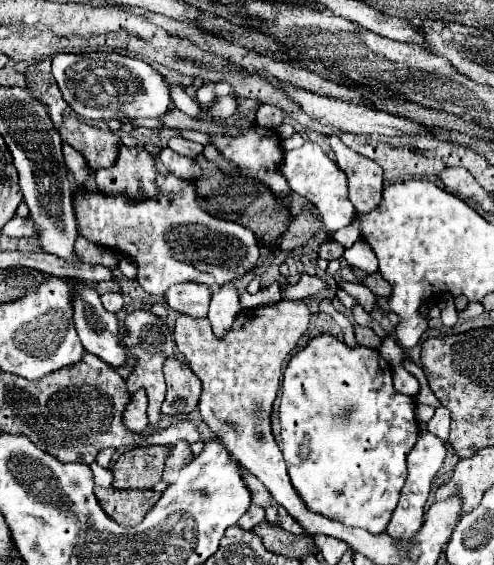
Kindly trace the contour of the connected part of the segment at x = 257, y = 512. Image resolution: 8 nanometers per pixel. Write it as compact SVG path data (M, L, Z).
M249 505L249 511L245 511L245 515L237 521L239 527L243 529L253 529L257 523L265 521L265 509L263 507L257 507L257 505Z

